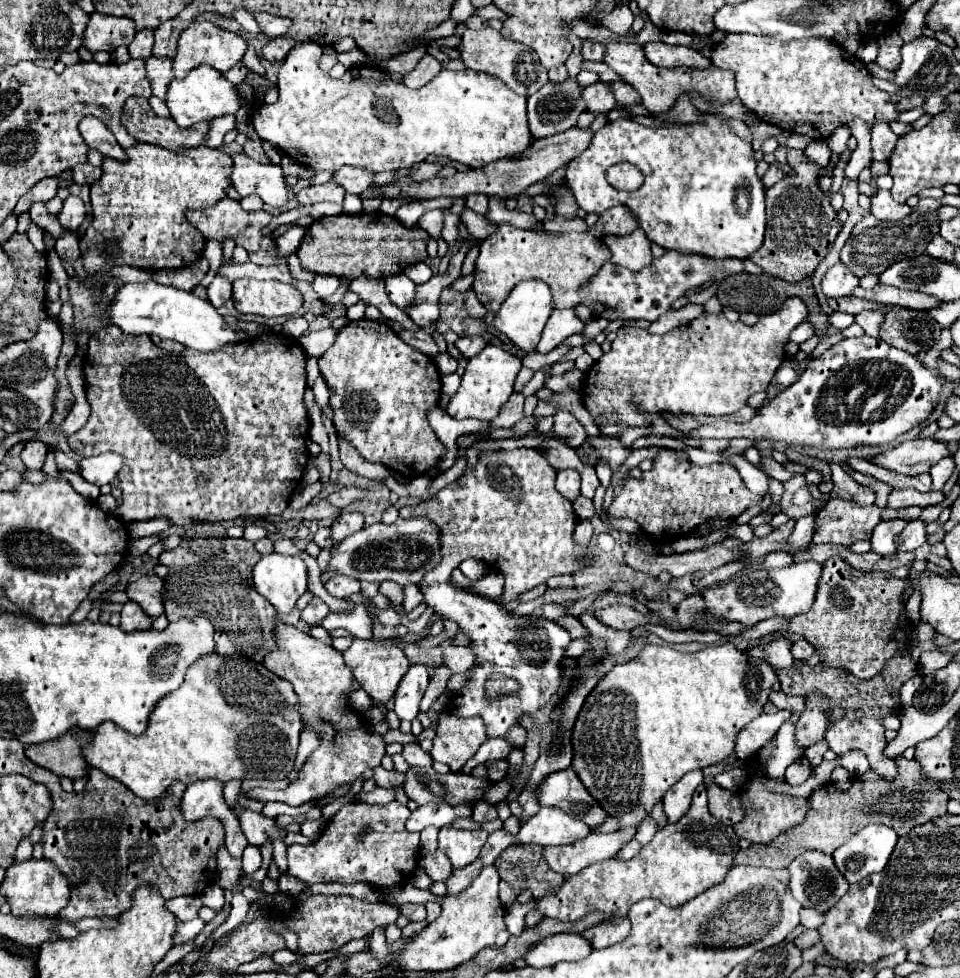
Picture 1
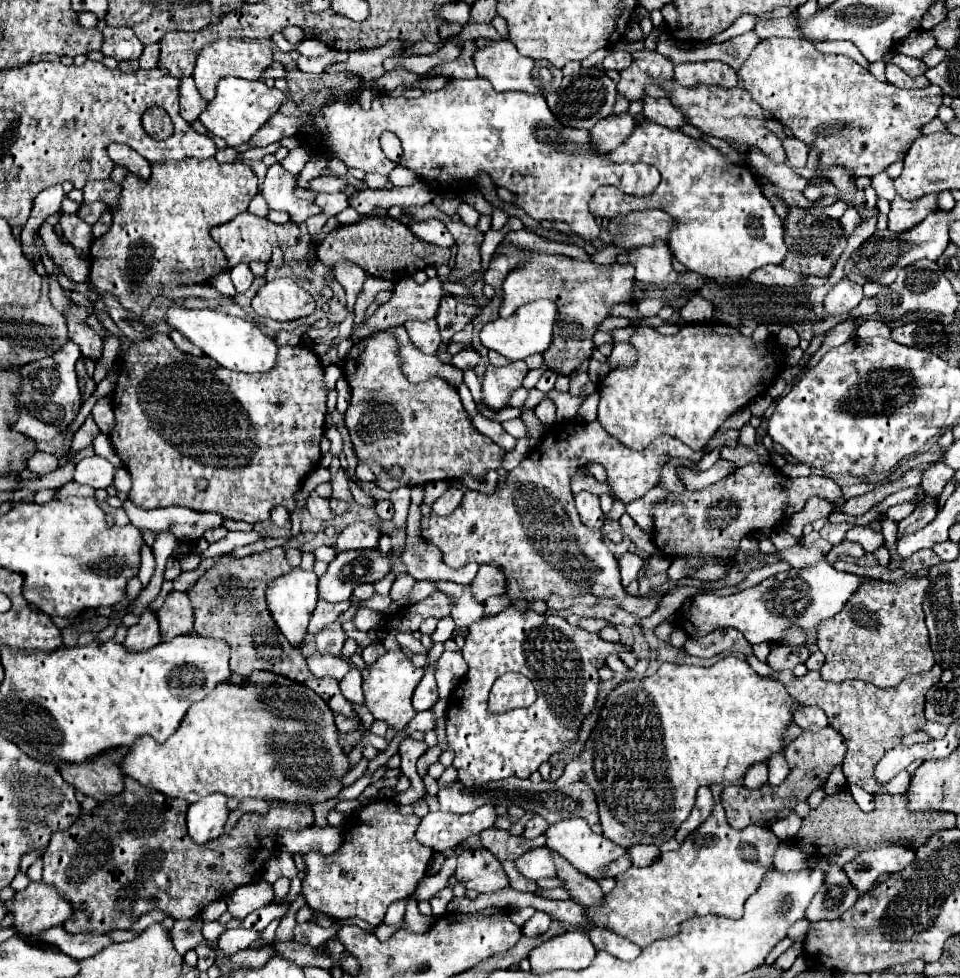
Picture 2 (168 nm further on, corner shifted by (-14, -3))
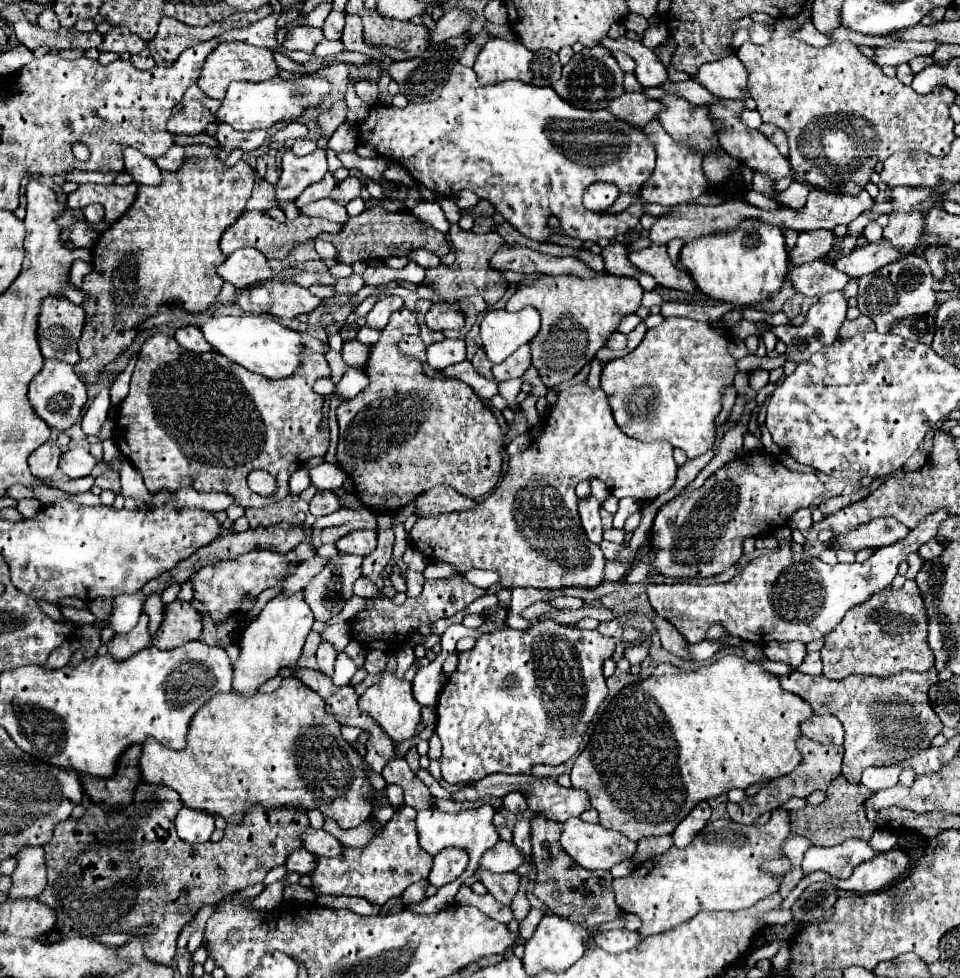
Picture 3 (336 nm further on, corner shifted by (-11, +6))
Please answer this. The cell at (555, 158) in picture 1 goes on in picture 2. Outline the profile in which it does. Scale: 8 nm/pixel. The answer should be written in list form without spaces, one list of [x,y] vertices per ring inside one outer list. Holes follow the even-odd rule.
[[[618,114],[618,116],[608,116],[598,120],[592,128],[590,128],[590,140],[592,140],[592,148],[596,152],[608,154],[612,152],[616,146],[620,146],[630,132],[634,130],[636,120],[632,114]]]

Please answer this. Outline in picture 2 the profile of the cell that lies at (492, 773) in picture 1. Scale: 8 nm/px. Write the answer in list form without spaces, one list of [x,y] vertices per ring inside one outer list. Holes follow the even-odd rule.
[[[506,606],[496,616],[482,616],[482,620],[468,626],[466,644],[462,648],[462,656],[468,662],[468,674],[454,688],[448,702],[448,722],[446,734],[448,742],[454,750],[454,768],[458,770],[458,780],[464,786],[480,786],[492,780],[504,780],[510,776],[528,778],[538,770],[542,762],[546,762],[554,752],[564,752],[568,744],[576,738],[582,720],[590,714],[598,696],[598,668],[604,666],[604,658],[610,652],[618,652],[620,646],[600,640],[596,634],[568,624],[560,616],[536,614],[532,610],[518,610],[514,606]],[[502,672],[520,672],[530,678],[536,686],[538,698],[528,708],[516,708],[504,714],[490,714],[486,708],[488,692],[494,680]]]

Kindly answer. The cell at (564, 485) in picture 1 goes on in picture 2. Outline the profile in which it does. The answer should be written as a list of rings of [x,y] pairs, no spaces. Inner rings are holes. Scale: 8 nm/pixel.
[[[582,490],[574,496],[576,500],[576,508],[578,508],[578,514],[582,518],[582,522],[590,528],[600,528],[604,524],[604,512],[600,508],[600,500],[598,496]]]

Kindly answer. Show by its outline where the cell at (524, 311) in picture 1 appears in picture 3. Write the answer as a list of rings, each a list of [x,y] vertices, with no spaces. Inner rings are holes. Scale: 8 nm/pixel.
[[[525,307],[517,313],[505,309],[489,311],[481,321],[481,341],[491,363],[505,361],[521,345],[529,343],[539,331],[539,313]]]

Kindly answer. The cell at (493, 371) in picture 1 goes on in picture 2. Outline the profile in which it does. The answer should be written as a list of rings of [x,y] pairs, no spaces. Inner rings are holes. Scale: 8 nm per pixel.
[[[510,362],[508,366],[488,364],[482,380],[484,404],[496,412],[508,408],[508,400],[512,392],[522,386],[526,374],[528,374],[528,366],[524,362]]]

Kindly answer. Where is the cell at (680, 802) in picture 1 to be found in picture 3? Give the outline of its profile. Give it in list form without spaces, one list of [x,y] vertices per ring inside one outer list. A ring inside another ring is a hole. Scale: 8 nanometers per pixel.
[[[701,801],[679,825],[677,829],[671,833],[673,841],[677,847],[687,847],[691,839],[695,839],[695,835],[705,827],[707,819],[711,817],[711,807],[707,801]]]

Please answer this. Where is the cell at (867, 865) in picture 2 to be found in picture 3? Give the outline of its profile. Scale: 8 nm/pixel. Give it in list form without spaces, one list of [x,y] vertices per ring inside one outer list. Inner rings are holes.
[[[893,849],[889,853],[883,853],[883,855],[879,855],[879,857],[871,859],[871,861],[865,861],[865,863],[857,865],[849,879],[837,879],[825,872],[817,871],[800,880],[783,901],[780,909],[790,909],[808,886],[819,881],[831,883],[837,889],[857,891],[857,893],[865,895],[865,893],[875,893],[875,891],[883,891],[883,889],[891,887],[909,869],[911,869],[911,863],[909,863],[907,855]]]

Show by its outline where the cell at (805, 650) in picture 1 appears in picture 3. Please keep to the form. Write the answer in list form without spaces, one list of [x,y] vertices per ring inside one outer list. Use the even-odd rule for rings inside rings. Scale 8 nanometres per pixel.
[[[807,653],[805,661],[797,667],[801,673],[809,673],[809,675],[821,675],[821,657],[819,653]]]

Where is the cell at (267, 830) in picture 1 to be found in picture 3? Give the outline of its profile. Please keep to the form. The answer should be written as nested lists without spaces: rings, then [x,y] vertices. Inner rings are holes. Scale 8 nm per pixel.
[[[307,827],[307,831],[301,833],[301,841],[303,841],[303,847],[307,847],[309,853],[317,857],[337,857],[345,849],[333,835],[329,835],[323,829],[315,831]]]

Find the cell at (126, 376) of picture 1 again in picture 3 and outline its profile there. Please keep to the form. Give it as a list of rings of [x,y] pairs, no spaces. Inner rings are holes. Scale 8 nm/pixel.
[[[155,333],[145,341],[141,357],[137,359],[129,395],[119,407],[113,439],[123,457],[139,469],[151,493],[159,489],[177,491],[181,487],[195,487],[199,491],[225,491],[233,495],[241,507],[265,507],[289,495],[289,477],[307,459],[323,457],[329,447],[329,433],[319,429],[319,423],[325,421],[325,397],[313,391],[313,383],[319,377],[331,377],[331,369],[325,357],[311,349],[305,349],[303,365],[295,375],[271,381],[243,369],[217,351],[191,353],[173,337]],[[253,469],[263,469],[275,477],[277,491],[271,497],[261,497],[249,489],[247,475]]]

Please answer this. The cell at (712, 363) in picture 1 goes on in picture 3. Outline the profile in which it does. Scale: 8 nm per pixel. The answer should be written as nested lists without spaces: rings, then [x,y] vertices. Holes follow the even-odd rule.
[[[669,317],[659,327],[647,331],[645,339],[627,357],[615,359],[603,367],[601,389],[605,391],[617,427],[639,441],[667,441],[685,451],[689,459],[703,455],[715,443],[715,425],[722,410],[721,389],[733,383],[737,373],[735,359],[727,353],[729,335],[713,331],[709,323]]]

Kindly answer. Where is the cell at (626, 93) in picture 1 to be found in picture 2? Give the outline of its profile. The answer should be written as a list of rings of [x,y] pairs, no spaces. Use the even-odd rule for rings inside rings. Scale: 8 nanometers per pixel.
[[[644,96],[642,102],[644,102],[644,110],[642,112],[644,112],[644,116],[648,120],[652,120],[656,124],[662,124],[666,128],[672,128],[672,130],[676,130],[676,128],[680,128],[680,126],[686,124],[686,120],[680,114],[680,110],[676,110],[668,102],[668,98],[650,98],[650,96]]]

